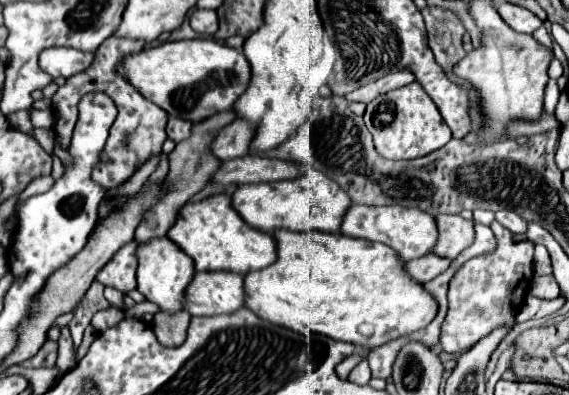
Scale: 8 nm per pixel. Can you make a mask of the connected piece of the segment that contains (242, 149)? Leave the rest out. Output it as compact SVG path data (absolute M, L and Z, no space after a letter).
M233 120L231 124L217 130L217 134L209 144L209 150L219 160L231 160L245 156L249 142L251 142L251 126L245 120Z

